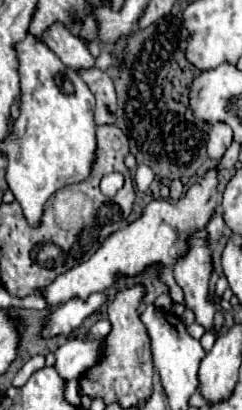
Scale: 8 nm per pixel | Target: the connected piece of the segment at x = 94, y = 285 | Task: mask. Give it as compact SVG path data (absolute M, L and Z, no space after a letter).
M209 170L203 178L203 184L193 184L187 190L187 196L183 196L175 206L171 206L171 202L167 202L167 200L149 202L143 216L139 220L131 222L129 226L125 226L123 230L117 230L115 234L111 234L103 242L103 246L97 250L97 254L93 254L93 258L89 258L89 262L75 266L67 274L61 274L61 278L57 278L57 282L53 282L53 286L47 286L43 292L47 302L51 306L55 306L55 304L67 302L73 296L87 298L93 292L107 290L115 282L117 274L135 276L135 274L143 272L145 266L161 262L163 264L161 278L169 286L169 294L171 294L173 302L185 304L183 290L175 284L171 270L173 270L175 260L185 252L187 234L195 228L205 228L205 224L209 222L219 200L221 200L221 194L217 192L217 172Z

